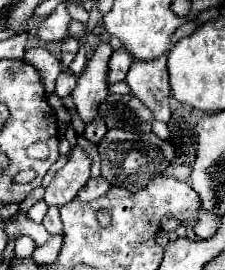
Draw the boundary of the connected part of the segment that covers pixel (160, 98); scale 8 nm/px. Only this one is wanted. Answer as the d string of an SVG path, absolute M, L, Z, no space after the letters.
M168 52L156 60L134 60L130 72L126 76L126 84L132 88L132 94L142 100L158 120L170 120L170 84L168 84L168 70L166 70Z

